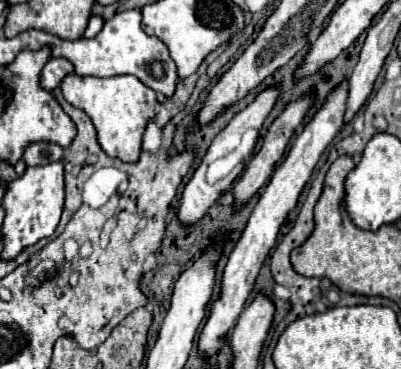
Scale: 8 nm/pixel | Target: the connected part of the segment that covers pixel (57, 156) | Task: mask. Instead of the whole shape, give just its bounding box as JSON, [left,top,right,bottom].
[23,142,63,166]

